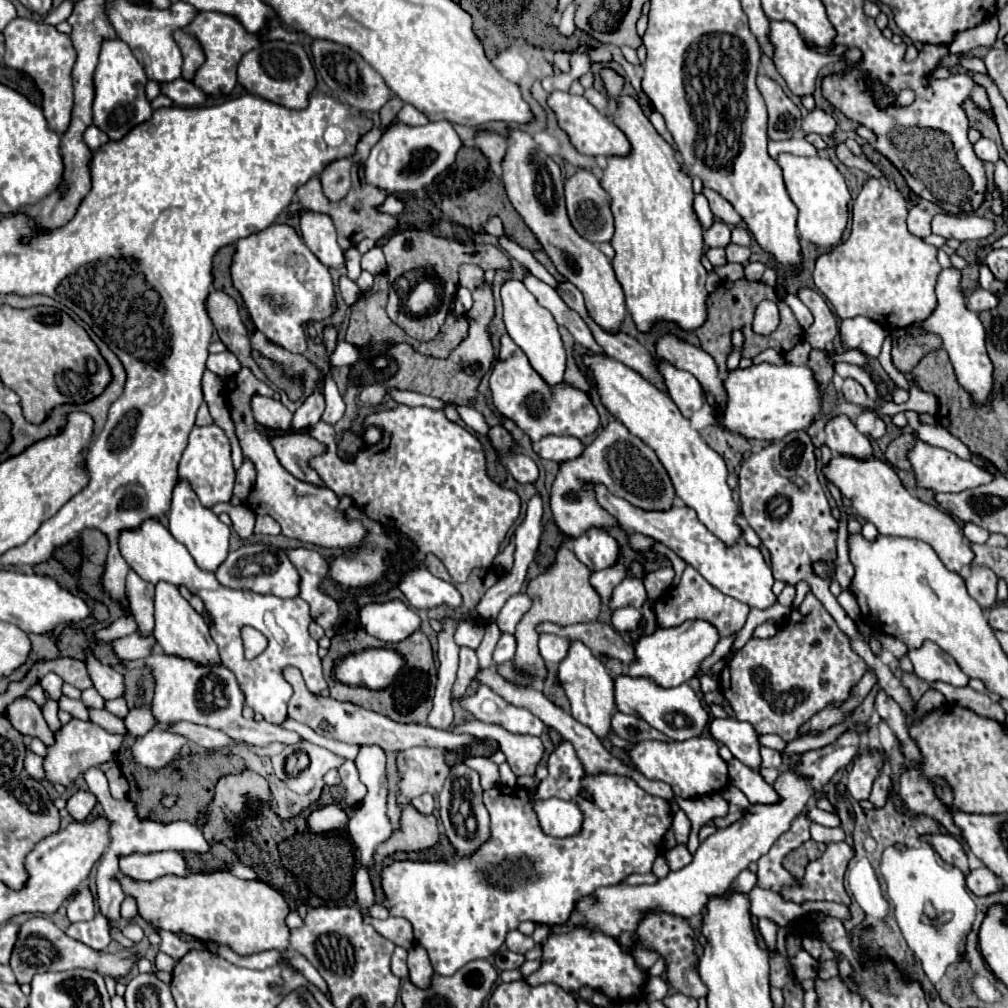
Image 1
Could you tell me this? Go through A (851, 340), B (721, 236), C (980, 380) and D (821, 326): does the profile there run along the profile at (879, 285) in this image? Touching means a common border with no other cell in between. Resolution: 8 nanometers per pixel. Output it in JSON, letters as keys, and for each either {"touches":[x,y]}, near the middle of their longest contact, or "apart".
{"A":{"touches":[869,319]},"B":"apart","C":{"touches":[936,300]},"D":{"touches":[827,303]}}

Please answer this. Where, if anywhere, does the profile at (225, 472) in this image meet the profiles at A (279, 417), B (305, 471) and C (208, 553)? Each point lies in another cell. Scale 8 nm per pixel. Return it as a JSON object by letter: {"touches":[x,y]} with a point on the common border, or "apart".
{"A":"apart","B":"apart","C":{"touches":[195,493]}}

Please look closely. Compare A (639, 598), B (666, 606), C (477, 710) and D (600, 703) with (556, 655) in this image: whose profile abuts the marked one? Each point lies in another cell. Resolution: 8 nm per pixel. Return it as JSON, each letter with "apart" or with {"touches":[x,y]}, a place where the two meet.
{"A":"apart","B":"apart","C":"apart","D":{"touches":[567,653]}}

